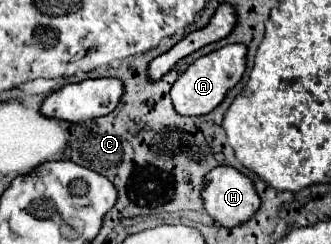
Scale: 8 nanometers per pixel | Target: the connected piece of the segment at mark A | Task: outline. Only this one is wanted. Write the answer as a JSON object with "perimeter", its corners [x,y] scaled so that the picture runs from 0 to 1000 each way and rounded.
{"perimeter":[[[710,176],[710,184],[662,193],[631,225],[601,234],[589,258],[577,258],[565,291],[517,357],[517,406],[529,455],[541,455],[541,471],[619,471],[644,455],[674,414],[680,381],[704,348],[716,348],[716,332],[734,316],[740,225],[746,225],[746,193]]]}

